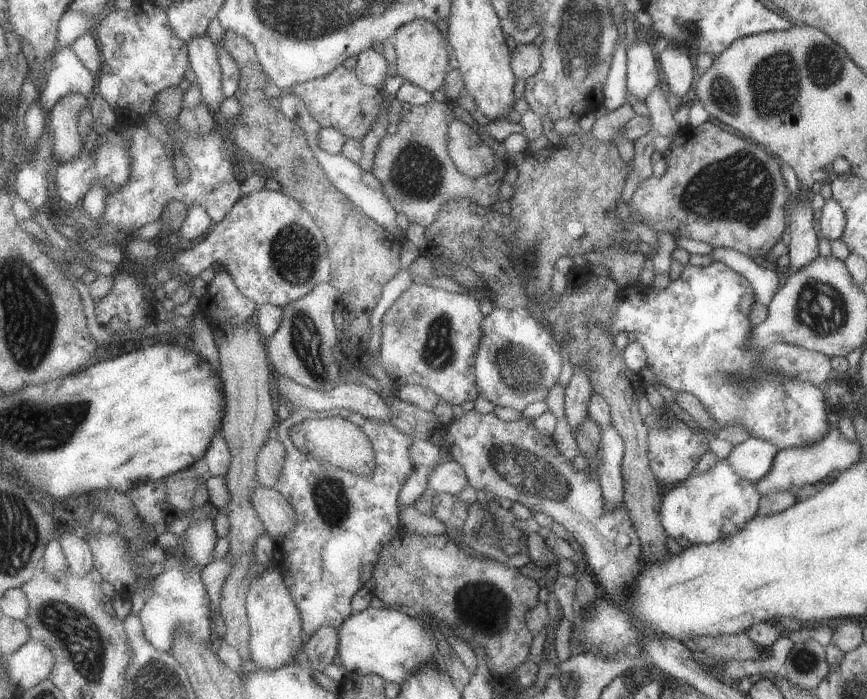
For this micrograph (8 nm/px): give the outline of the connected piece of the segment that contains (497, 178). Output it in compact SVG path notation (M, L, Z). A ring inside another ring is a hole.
M433 100L424 105L407 105L406 112L408 121L407 134L403 134L403 132L397 132L397 134L394 133L392 135L385 134L375 152L374 164L371 169L375 173L375 176L383 181L383 186L387 191L389 200L398 212L403 212L410 223L419 223L424 227L428 227L435 222L439 211L445 204L453 199L469 197L477 204L486 207L491 207L500 201L500 188L505 182L505 174L513 166L512 160L508 155L508 148L504 142L499 142L499 140L495 140L493 136L490 136L491 140L489 142L493 142L493 150L495 150L496 154L496 168L493 172L485 176L473 178L459 170L448 147L448 130L450 124L460 117L463 120L468 119L468 113L462 112L456 101L445 100L438 102Z

